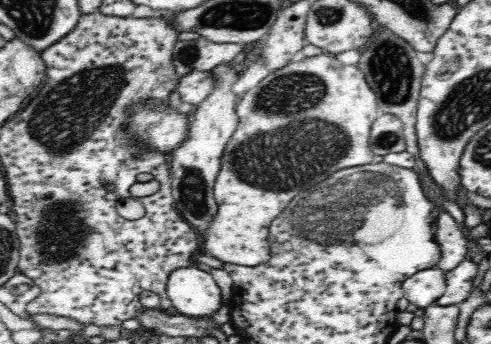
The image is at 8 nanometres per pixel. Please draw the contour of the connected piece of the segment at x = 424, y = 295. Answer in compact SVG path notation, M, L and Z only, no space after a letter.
M437 266L416 272L401 287L405 297L417 307L426 308L444 296L447 288L445 271Z

